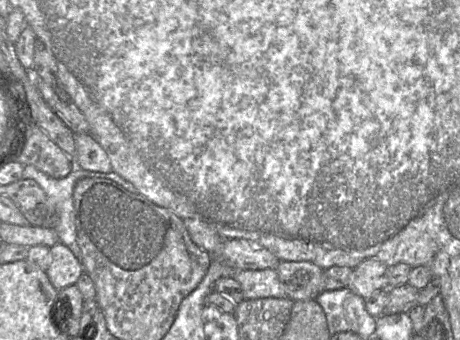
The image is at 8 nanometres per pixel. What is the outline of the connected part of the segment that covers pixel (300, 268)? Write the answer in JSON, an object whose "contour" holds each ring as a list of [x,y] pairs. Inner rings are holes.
{"contour":[[[281,261],[275,270],[287,298],[293,301],[315,300],[323,291],[324,270],[311,262]]]}

